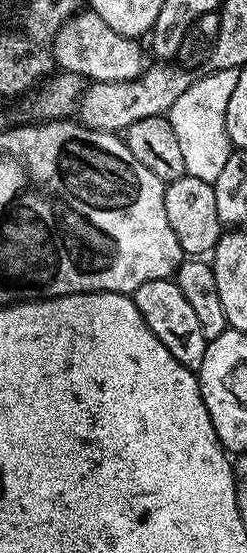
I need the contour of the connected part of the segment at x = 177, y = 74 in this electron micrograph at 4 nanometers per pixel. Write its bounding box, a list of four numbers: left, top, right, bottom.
[76,61,196,132]

